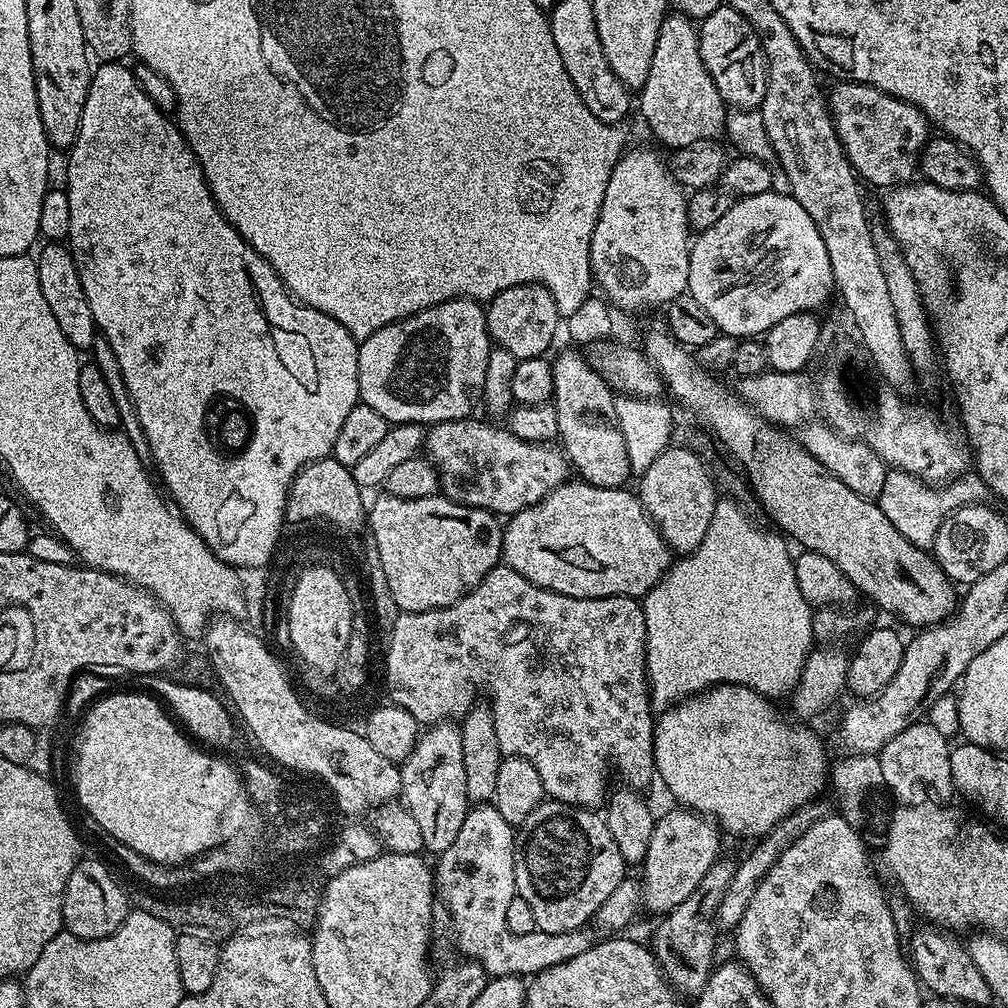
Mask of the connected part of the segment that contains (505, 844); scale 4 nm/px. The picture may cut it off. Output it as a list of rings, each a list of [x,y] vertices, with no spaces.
[[[480,802],[469,807],[466,822],[462,822],[462,830],[458,830],[458,838],[454,838],[450,850],[439,853],[437,860],[440,861],[434,864],[434,892],[452,919],[456,944],[465,952],[465,957],[481,964],[489,977],[531,978],[550,966],[558,966],[578,954],[586,954],[594,943],[593,933],[587,927],[562,934],[537,930],[518,936],[506,926],[510,898],[517,896],[515,853],[516,832],[513,824],[498,814],[491,802]]]

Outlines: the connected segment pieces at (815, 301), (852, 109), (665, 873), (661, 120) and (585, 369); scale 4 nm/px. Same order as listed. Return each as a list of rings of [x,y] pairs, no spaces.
[[[767,192],[753,196],[741,196],[710,226],[691,241],[690,278],[687,295],[698,298],[706,314],[714,318],[717,329],[723,335],[737,338],[756,338],[767,333],[782,318],[790,314],[813,312],[834,296],[836,283],[830,266],[830,254],[826,254],[826,242],[814,226],[814,218],[798,206],[793,196]]]
[[[850,79],[843,83],[827,97],[828,110],[857,177],[865,185],[873,184],[883,190],[909,183],[917,175],[920,153],[928,145],[930,121],[910,102],[899,100],[874,86]]]
[[[672,806],[669,812],[656,816],[654,834],[650,834],[650,846],[642,865],[642,904],[652,912],[667,914],[673,912],[706,878],[706,870],[721,859],[720,836],[722,832],[711,819],[699,812],[679,806]]]
[[[665,15],[662,30],[658,30],[650,74],[646,74],[646,82],[638,90],[638,112],[640,108],[653,134],[669,150],[691,148],[703,140],[717,139],[725,131],[726,105],[722,94],[718,94],[718,86],[714,86],[714,78],[702,66],[699,37],[697,25],[689,16]]]
[[[564,352],[550,364],[552,373],[552,409],[558,414],[558,444],[566,453],[575,475],[586,484],[602,486],[603,488],[623,488],[633,479],[631,464],[627,458],[626,442],[618,426],[618,414],[615,413],[617,393],[603,380],[591,363],[584,360],[576,352]]]

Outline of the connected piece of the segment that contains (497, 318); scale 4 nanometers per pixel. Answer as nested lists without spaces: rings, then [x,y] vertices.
[[[519,284],[502,290],[487,301],[484,317],[488,323],[488,335],[493,345],[510,349],[515,354],[517,361],[544,356],[547,348],[552,344],[552,339],[556,336],[556,331],[560,332],[562,328],[562,317],[558,306],[554,302],[550,290],[546,290],[546,286],[541,284]]]

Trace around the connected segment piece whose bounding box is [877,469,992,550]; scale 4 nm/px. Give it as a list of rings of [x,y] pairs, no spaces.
[[[889,469],[877,504],[904,538],[919,548],[928,550],[937,537],[938,527],[950,513],[964,505],[987,503],[991,496],[989,488],[974,470],[965,472],[945,485],[935,486],[906,471]]]

